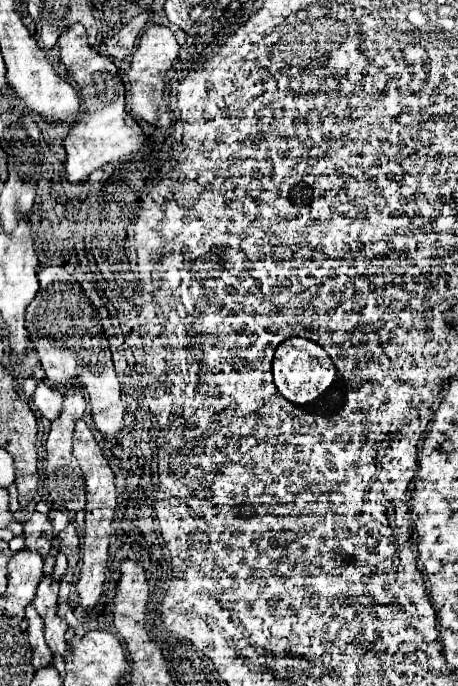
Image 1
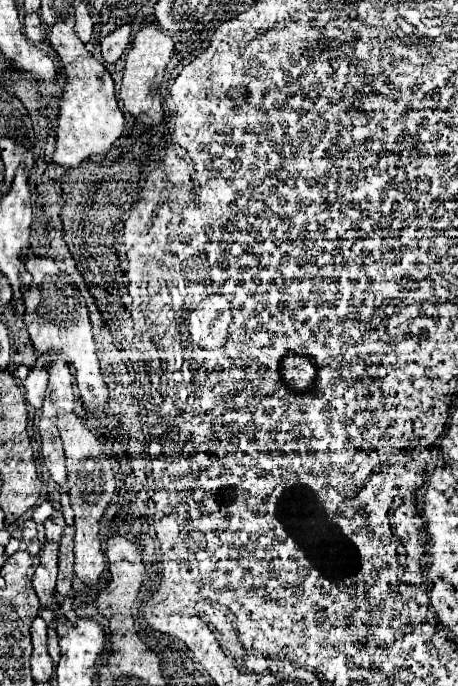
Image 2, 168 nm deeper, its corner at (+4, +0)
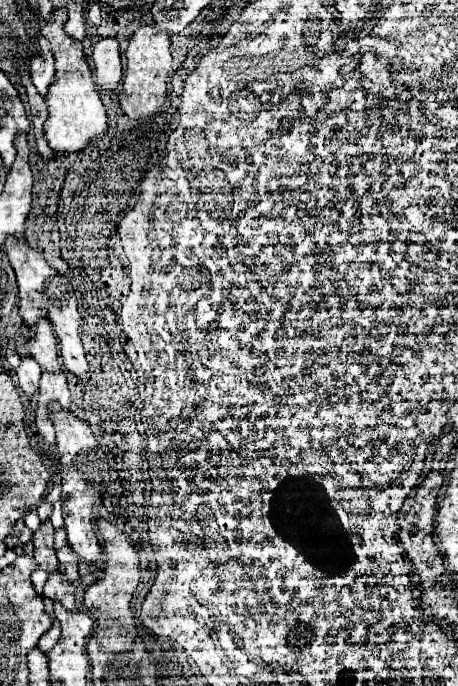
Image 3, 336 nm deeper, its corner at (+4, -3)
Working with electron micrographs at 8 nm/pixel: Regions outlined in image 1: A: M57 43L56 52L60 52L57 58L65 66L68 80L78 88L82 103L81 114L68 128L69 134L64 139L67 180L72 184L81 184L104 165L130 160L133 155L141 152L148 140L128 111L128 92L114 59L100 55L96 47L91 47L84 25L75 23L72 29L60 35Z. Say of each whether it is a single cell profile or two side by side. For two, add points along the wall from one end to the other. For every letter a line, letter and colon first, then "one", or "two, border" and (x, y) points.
A: one

